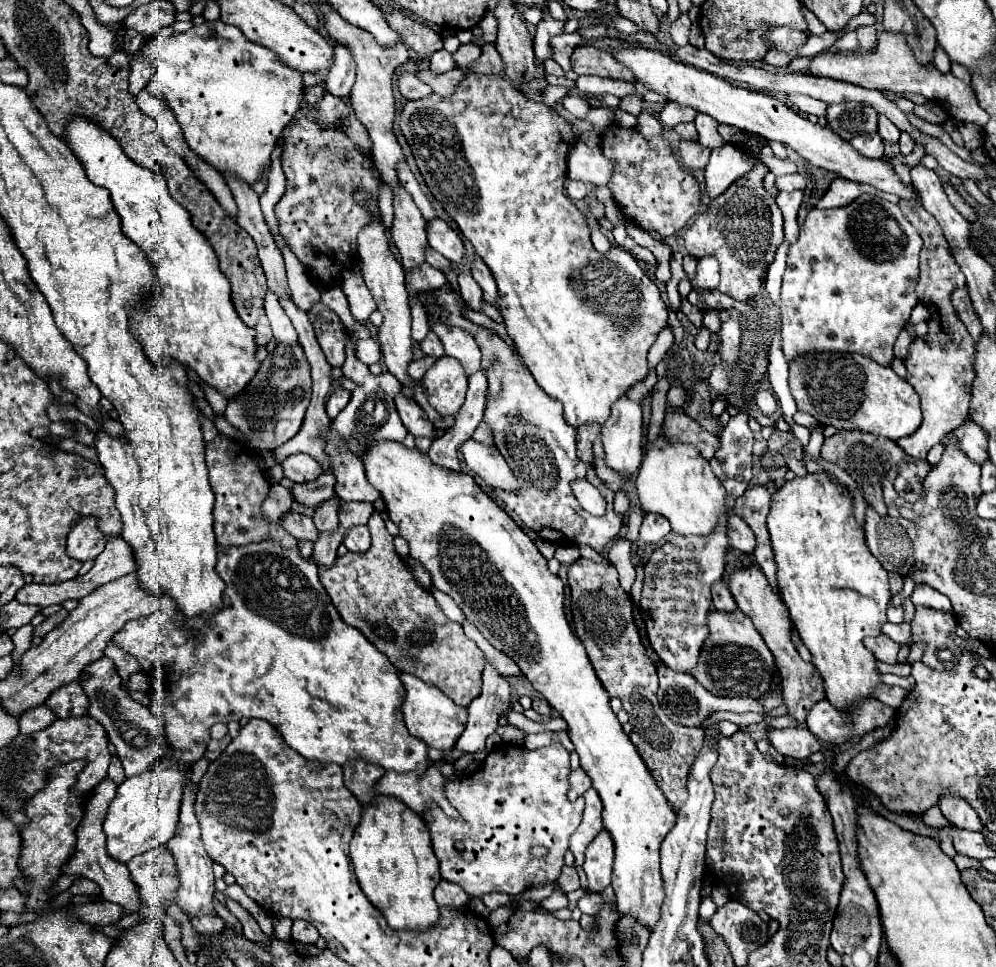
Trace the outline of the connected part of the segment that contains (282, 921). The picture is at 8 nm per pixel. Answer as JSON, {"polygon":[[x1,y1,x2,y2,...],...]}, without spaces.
{"polygon":[[273,917,273,937,282,941,290,939,292,920,286,917]]}

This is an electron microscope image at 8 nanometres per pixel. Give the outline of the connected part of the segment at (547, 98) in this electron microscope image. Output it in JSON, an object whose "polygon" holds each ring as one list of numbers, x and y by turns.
{"polygon":[[548,85,543,91,543,103,548,105,551,109,567,96,568,90,563,86]]}

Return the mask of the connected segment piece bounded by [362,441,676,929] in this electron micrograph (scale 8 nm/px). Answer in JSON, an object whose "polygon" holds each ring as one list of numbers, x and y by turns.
{"polygon":[[394,441,372,445,362,461,368,481,382,493,388,517,398,525,400,535,410,543,410,557,428,569,432,575,432,585,456,601,466,619,480,629,492,647,518,663,534,689,568,723,568,735,576,747,576,753,580,755,580,767,590,775,592,787,598,791,604,803,604,829,614,839,616,859,612,887,616,891,618,909,622,915,630,915,640,921,640,925,654,929,656,921,660,919,666,895,660,873,660,845,674,827,676,813,668,805,662,789,656,785,656,781,652,781,652,775,648,773,648,767,644,765,636,747,630,743,630,737,622,731,622,725,610,709,610,695,600,685,582,641,568,625,564,615,562,579,550,573,546,559,534,541,474,483,468,473,440,469,428,461,426,453,412,451]]}

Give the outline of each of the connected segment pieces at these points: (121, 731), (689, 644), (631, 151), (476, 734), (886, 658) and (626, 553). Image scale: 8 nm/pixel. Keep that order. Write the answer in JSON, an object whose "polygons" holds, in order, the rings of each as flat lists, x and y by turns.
{"polygons":[[[102,657,94,663,90,663,84,671,88,671,88,679,82,683,84,691,90,697,88,715,94,717,108,733,118,757,122,759,122,767,126,777,140,775,146,767,152,767,158,763,158,759,164,759,172,755,172,747,168,745,164,723,148,713,148,709,140,703,134,703,126,697,126,693,120,689,120,675,114,671,114,663,108,657]],[[722,517,720,527,710,537,674,535,658,547,644,565,646,577,640,611,646,623,648,641,660,661,676,673,692,675,692,669,698,665,700,649,708,639,708,613,712,609,710,589,724,575,726,545,726,517]],[[606,131,602,137,602,151,606,157,614,159,620,165,620,169,624,169,614,171,608,189,612,191,612,197,618,203,620,211,626,215,626,219,638,223,644,229,654,229,662,237,668,237,680,231,688,223,688,219,698,213,700,185,692,177,692,173,680,165,678,157,672,155,668,139,664,137,654,141,642,137,622,139,614,131]],[[486,661,482,683,480,697,468,705,466,729,456,741,456,749,462,753,482,751,486,747,488,735,492,735,498,727,500,713,510,711,510,683,490,661]],[[878,635,878,637,866,637,864,643,868,645,868,649,884,663,898,663,898,651,900,651,900,645,896,641,892,641,890,637,886,635]],[[618,539,608,549,608,559,618,569,618,573,620,573,620,585,622,585,622,589,626,593,630,593,630,587,632,587,634,577,636,577,634,565,630,561,630,545,632,543,628,539]]]}

